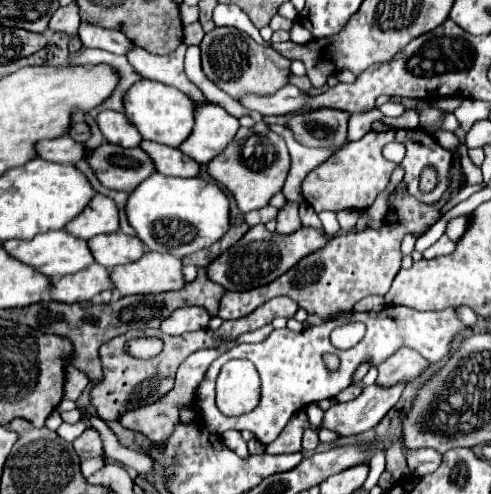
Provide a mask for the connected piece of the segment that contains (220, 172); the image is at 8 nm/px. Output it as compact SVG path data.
M255 122L251 128L239 128L227 148L207 162L207 174L233 194L239 212L245 214L269 204L271 196L283 188L289 166L291 158L285 140L271 132L265 122Z

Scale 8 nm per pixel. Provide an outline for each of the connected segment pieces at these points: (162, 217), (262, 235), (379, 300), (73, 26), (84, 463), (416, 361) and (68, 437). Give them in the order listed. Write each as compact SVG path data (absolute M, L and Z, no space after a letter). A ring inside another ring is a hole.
M157 172L129 192L125 214L135 236L147 250L173 254L177 258L209 248L219 242L229 228L229 200L217 184L201 178L171 178Z
M263 224L251 226L247 234L229 250L219 254L215 260L207 266L207 276L215 284L221 284L225 290L251 290L263 284L269 284L277 276L285 274L301 256L307 256L309 252L315 252L317 248L323 248L327 244L327 236L317 228L301 226L297 232L291 234L277 234L269 232Z
M367 296L363 300L359 301L353 308L356 312L375 311L380 312L385 308L385 300L383 296Z
M72 2L65 7L60 7L49 22L49 29L52 32L63 32L72 37L69 42L69 52L81 50L81 40L78 37L80 21L79 7Z
M89 458L89 460L81 460L81 474L83 474L85 478L89 478L89 476L95 474L101 466L103 466L103 458Z
M399 348L393 352L385 362L379 364L379 378L377 384L397 384L401 380L413 380L419 376L429 362L411 348Z
M79 420L79 422L75 422L75 424L61 424L59 428L57 428L57 434L65 440L65 442L73 442L77 436L81 436L81 432L87 428L87 424L83 422L83 420Z

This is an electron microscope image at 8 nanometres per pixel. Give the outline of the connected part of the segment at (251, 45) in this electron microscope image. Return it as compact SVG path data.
M213 28L205 34L199 48L205 76L233 98L241 98L249 92L273 94L277 88L283 88L289 82L291 62L277 50L257 44L249 34L239 32L237 28Z

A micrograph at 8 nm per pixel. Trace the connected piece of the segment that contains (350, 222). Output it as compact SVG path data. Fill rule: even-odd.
M341 210L341 212L337 214L337 220L339 220L339 226L341 226L343 232L353 230L355 224L357 224L357 218L359 218L357 210Z

